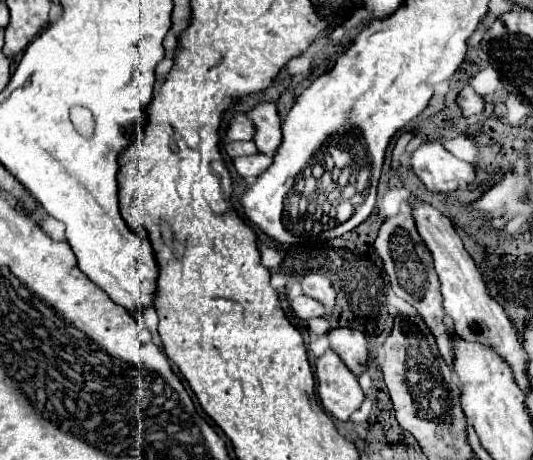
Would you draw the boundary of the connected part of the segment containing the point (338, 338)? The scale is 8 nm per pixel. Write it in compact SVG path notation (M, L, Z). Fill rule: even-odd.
M336 328L328 332L330 346L340 354L342 362L350 368L352 374L360 376L368 368L368 340L360 330Z

